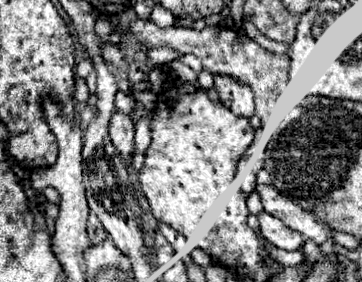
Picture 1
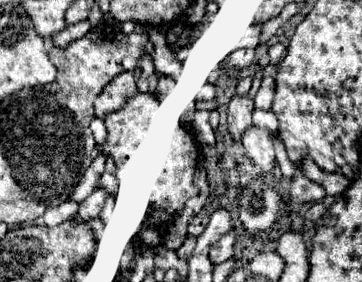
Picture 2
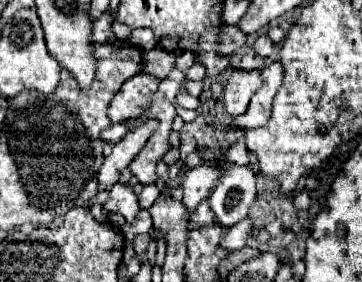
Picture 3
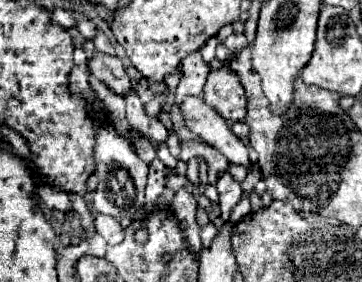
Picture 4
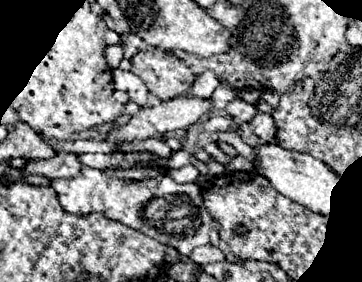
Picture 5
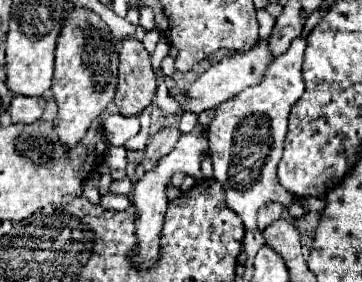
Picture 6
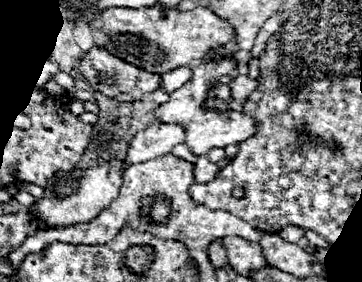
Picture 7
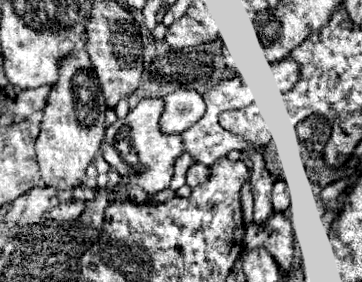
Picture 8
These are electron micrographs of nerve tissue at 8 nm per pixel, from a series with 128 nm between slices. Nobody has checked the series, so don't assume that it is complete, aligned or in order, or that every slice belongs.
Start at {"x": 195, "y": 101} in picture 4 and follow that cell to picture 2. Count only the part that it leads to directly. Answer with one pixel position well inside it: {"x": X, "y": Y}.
{"x": 89, "y": 181}

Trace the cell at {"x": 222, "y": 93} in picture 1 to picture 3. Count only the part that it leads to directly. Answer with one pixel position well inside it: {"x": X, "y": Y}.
{"x": 135, "y": 96}

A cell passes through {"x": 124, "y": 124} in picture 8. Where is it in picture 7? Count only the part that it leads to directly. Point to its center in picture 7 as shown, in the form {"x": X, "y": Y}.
{"x": 205, "y": 129}

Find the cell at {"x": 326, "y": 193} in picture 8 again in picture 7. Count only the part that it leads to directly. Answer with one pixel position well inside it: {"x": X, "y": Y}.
{"x": 169, "y": 179}

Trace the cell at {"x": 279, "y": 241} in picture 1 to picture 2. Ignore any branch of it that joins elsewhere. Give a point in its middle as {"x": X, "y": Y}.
{"x": 90, "y": 207}

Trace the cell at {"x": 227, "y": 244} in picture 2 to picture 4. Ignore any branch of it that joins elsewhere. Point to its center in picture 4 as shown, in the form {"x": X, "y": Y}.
{"x": 109, "y": 228}

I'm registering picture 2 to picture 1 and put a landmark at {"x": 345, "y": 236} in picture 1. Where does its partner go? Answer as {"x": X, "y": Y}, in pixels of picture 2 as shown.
{"x": 15, "y": 222}

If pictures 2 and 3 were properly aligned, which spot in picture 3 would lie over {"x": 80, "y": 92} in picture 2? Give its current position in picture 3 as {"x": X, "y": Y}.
{"x": 88, "y": 97}

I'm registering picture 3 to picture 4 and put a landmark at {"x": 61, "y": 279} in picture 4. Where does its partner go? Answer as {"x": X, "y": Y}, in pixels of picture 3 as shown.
{"x": 300, "y": 279}

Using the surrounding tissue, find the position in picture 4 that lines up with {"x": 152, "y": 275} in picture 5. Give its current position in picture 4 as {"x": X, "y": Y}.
{"x": 54, "y": 191}

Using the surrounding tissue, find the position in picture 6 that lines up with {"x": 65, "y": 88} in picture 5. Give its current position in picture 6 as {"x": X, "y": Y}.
{"x": 200, "y": 15}

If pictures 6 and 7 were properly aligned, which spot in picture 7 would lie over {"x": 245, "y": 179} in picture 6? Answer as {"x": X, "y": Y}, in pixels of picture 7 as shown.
{"x": 204, "y": 213}

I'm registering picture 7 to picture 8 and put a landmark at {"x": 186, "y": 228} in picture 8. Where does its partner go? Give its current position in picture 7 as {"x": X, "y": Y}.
{"x": 258, "y": 177}

